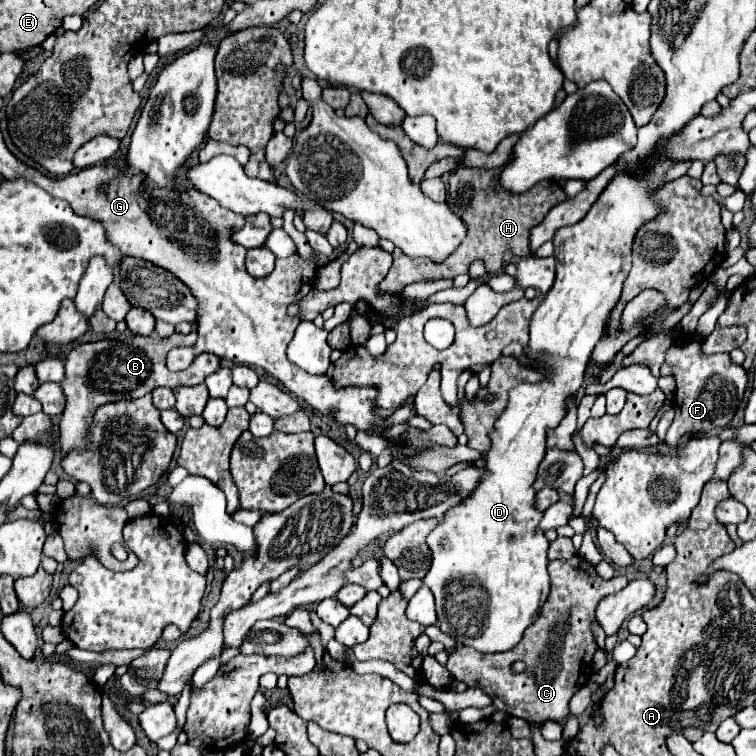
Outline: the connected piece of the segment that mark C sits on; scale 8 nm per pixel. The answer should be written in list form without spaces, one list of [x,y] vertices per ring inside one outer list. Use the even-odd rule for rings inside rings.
[[[580,556],[548,562],[548,574],[550,594],[540,608],[540,616],[526,628],[522,640],[512,650],[482,654],[470,646],[456,646],[448,654],[446,662],[452,678],[468,686],[482,688],[498,710],[529,723],[546,720],[559,722],[570,714],[568,700],[590,678],[592,656],[598,650],[592,632],[592,620],[596,620],[594,610],[602,598],[626,588],[628,584],[624,574],[618,574],[612,580],[602,580],[594,566]],[[514,662],[524,662],[524,672],[516,674],[512,670]]]

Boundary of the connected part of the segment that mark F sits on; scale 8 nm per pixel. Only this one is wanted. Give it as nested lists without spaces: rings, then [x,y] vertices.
[[[690,334],[684,344],[672,344],[666,350],[666,364],[672,368],[672,376],[676,378],[676,398],[674,410],[676,418],[666,432],[668,446],[676,446],[676,442],[686,432],[708,432],[718,426],[726,426],[732,420],[746,388],[746,370],[742,366],[732,364],[730,354],[704,354],[702,340],[696,334]]]

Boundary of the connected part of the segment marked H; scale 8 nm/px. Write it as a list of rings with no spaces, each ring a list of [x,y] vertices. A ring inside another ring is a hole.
[[[458,166],[458,170],[444,174],[442,182],[448,190],[446,204],[466,224],[466,240],[444,262],[432,262],[430,258],[408,258],[404,256],[404,252],[400,252],[400,248],[396,248],[394,264],[380,284],[380,292],[400,292],[404,286],[418,280],[456,278],[458,274],[468,272],[474,258],[482,258],[486,262],[486,270],[494,274],[502,268],[502,254],[506,250],[512,250],[514,256],[530,256],[530,230],[544,220],[550,208],[566,200],[562,186],[554,180],[542,180],[540,184],[534,184],[528,192],[514,194],[496,188],[496,170],[484,168]]]

